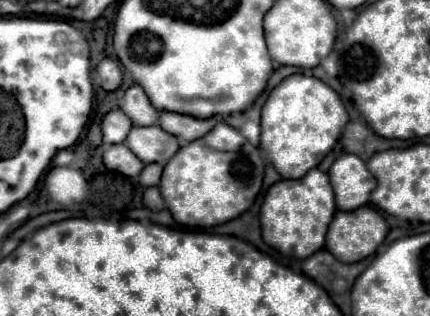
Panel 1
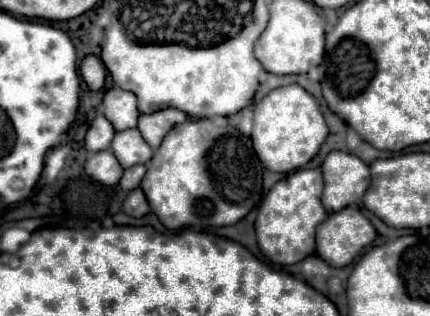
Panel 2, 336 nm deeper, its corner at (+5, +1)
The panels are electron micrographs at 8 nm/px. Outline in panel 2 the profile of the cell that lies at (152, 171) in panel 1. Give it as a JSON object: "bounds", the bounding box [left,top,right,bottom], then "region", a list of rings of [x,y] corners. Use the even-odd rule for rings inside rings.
{"bounds":[119,166,147,192],"region":[[[131,166],[131,168],[127,168],[127,170],[123,172],[121,182],[119,182],[121,190],[123,190],[123,192],[131,192],[131,190],[135,190],[135,188],[141,184],[141,178],[143,178],[145,170],[147,170],[145,166]]]}

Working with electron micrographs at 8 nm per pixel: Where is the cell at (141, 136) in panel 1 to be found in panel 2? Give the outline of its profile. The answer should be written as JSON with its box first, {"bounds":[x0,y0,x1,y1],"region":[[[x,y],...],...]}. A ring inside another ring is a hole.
{"bounds":[111,128,153,168],"region":[[[137,128],[117,132],[111,142],[111,152],[115,158],[119,158],[119,164],[123,168],[131,168],[135,164],[147,164],[153,158],[153,150],[143,142]]]}

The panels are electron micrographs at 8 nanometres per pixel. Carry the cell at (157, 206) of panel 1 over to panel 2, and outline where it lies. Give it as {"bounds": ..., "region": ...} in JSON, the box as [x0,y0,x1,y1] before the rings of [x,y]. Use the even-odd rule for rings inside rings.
{"bounds":[123,188,149,218],"region":[[[135,188],[127,194],[123,202],[123,210],[127,216],[133,216],[133,218],[143,218],[145,214],[149,214],[149,206],[147,206],[147,200],[141,188]]]}

